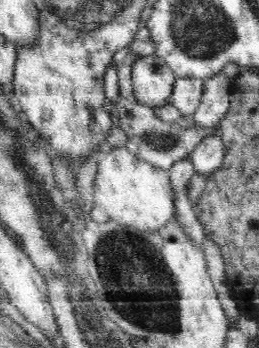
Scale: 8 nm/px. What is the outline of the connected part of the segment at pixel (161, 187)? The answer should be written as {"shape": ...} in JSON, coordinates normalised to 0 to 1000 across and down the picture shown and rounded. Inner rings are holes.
{"shape":[[[479,417],[436,425],[382,454],[363,534],[359,580],[425,632],[475,649],[598,664],[672,624],[676,586],[649,489],[595,483],[517,448]]]}

